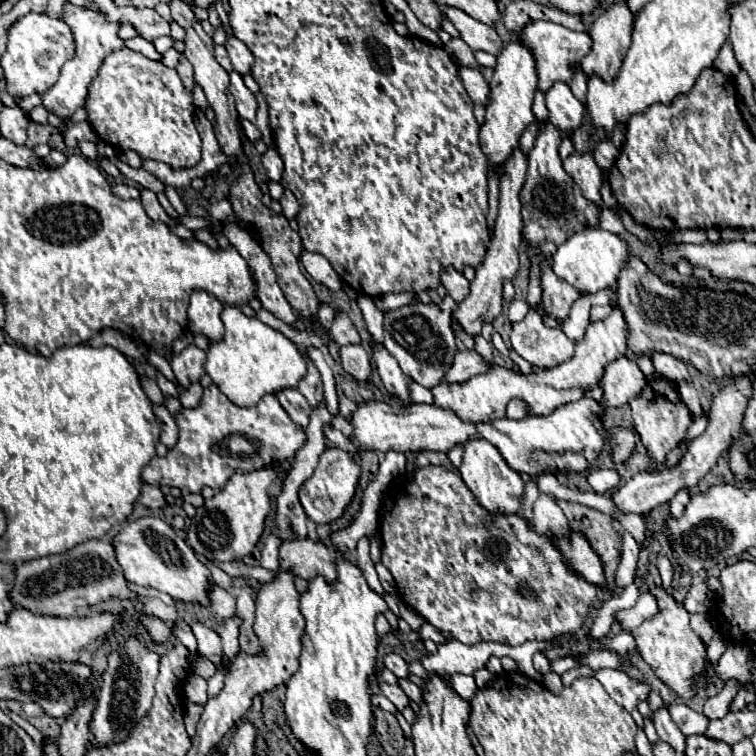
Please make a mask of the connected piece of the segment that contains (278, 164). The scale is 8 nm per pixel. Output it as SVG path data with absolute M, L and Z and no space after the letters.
M270 146L270 148L266 150L266 154L262 156L262 164L264 164L264 170L266 170L268 178L274 180L274 182L280 182L284 166L282 166L282 158L280 158L280 154L276 152L274 146Z

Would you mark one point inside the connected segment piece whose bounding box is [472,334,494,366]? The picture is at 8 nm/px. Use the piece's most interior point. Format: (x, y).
(481, 345)

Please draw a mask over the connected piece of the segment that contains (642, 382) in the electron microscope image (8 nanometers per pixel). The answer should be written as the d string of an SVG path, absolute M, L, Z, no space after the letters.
M626 356L616 358L610 362L602 374L602 400L600 406L606 408L620 408L630 402L640 390L646 386L646 376L640 372L640 368L628 360Z

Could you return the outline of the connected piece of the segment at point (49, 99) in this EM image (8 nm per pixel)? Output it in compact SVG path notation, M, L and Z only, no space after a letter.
M66 4L64 22L70 26L70 30L74 34L76 54L72 60L68 60L64 64L60 80L42 96L44 106L48 110L52 110L54 114L58 114L58 118L66 118L66 116L74 114L76 108L84 106L88 88L90 88L92 80L98 76L98 66L102 66L102 58L106 58L106 54L112 54L114 50L120 50L124 46L124 42L116 36L118 24L108 24L104 18L100 18L100 14L96 14L92 10L84 10L84 8Z

